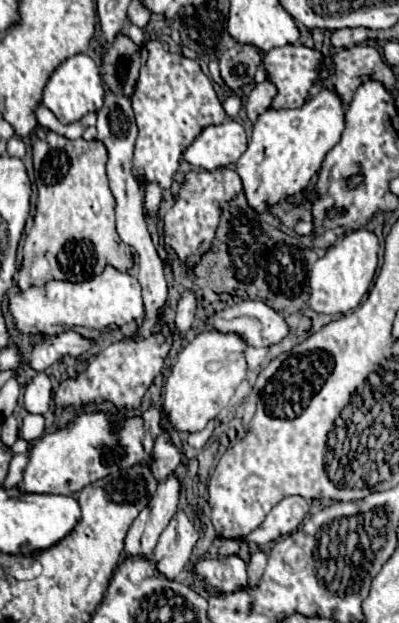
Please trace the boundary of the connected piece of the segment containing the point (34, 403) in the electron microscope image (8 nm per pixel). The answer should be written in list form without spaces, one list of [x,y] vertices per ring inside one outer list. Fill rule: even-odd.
[[[38,373],[26,387],[26,411],[28,413],[40,413],[44,415],[50,405],[52,405],[52,385],[50,379],[46,377],[46,373]]]

